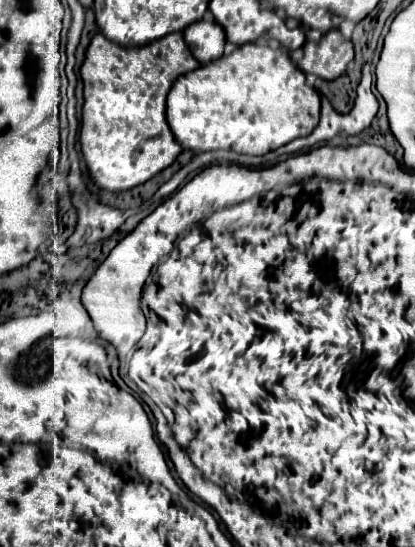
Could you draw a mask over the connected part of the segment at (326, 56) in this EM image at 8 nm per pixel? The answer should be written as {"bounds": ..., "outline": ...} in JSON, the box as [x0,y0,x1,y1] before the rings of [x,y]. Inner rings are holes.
{"bounds":[298,30,354,80],"outline":[[[330,30],[320,42],[306,42],[302,50],[304,56],[298,62],[298,68],[304,74],[316,74],[324,80],[336,80],[342,76],[354,58],[354,46],[340,34],[340,30]]]}

